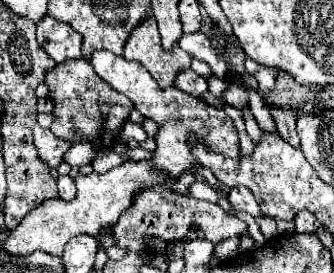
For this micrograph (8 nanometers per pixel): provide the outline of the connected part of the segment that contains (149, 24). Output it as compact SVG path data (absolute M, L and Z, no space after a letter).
M146 19L140 27L136 27L136 31L132 31L128 43L124 45L124 59L142 63L162 89L172 87L176 75L184 69L190 69L192 61L192 57L178 45L172 55L162 49L156 19Z

